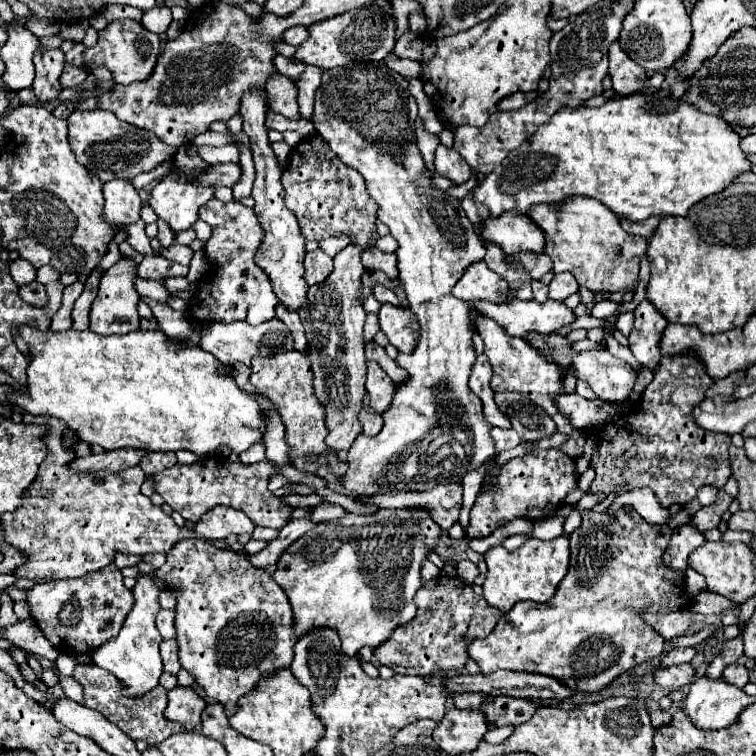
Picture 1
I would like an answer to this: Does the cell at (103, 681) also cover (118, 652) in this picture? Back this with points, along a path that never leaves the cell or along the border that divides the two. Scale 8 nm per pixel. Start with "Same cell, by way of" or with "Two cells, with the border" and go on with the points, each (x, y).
Two cells, with the border (92, 663), (108, 670), (121, 680), (126, 685), (125, 692), (127, 696), (142, 696), (160, 683)

